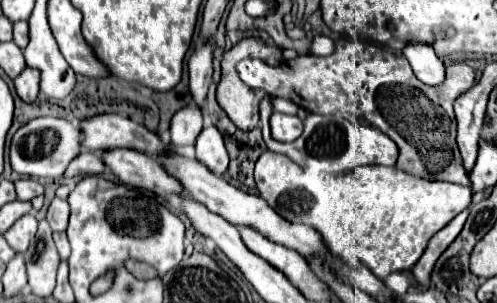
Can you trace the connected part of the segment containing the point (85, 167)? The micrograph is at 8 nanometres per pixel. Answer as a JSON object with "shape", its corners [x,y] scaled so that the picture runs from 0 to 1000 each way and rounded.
{"shape":[[[169,488],[137,548],[133,561],[133,587],[149,587],[149,581],[177,581],[177,574],[209,574],[209,528],[201,528],[197,508],[177,502],[177,488]]]}

